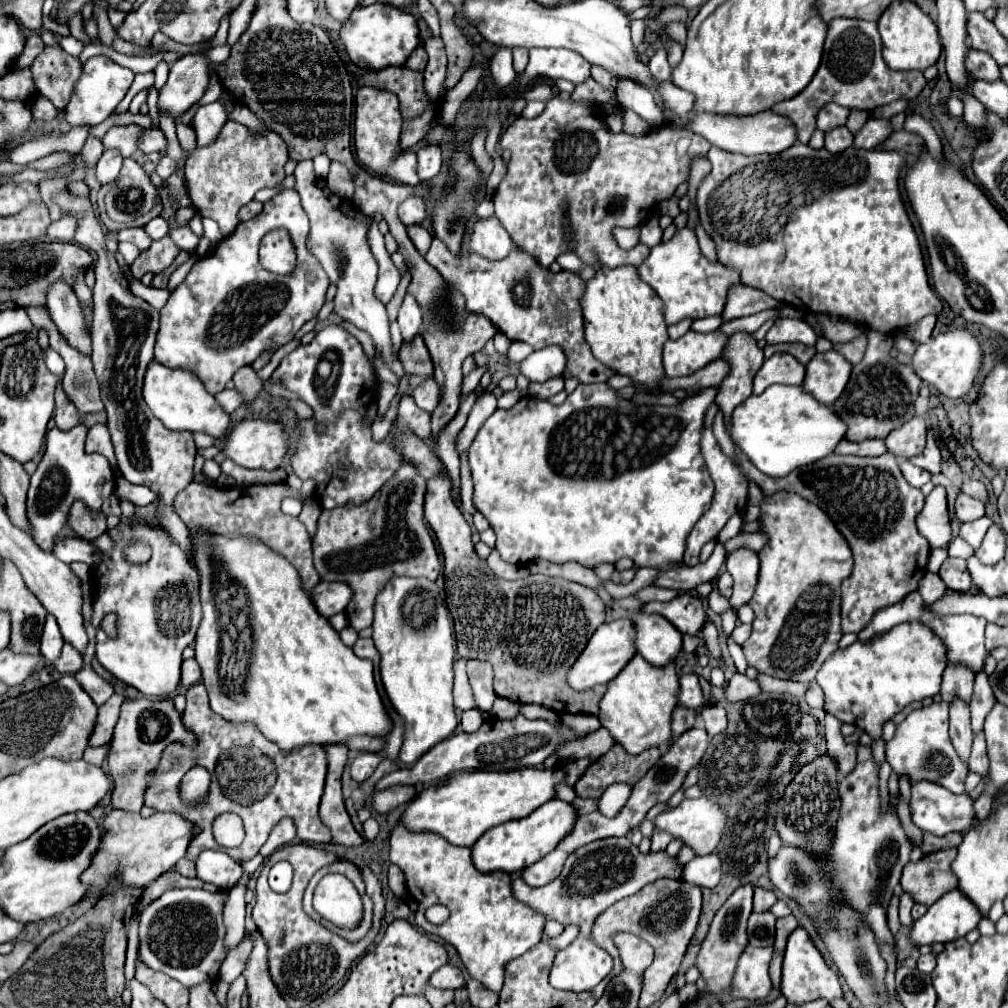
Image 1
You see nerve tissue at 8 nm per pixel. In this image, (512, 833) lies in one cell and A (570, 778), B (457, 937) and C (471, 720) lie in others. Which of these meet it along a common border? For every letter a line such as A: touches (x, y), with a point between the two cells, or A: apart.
A: touches (512, 819)
B: touches (486, 872)
C: apart

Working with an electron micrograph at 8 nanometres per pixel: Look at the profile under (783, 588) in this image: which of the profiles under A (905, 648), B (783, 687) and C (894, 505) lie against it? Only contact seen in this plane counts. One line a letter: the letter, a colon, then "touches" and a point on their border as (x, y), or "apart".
A: touches (823, 664)
B: touches (785, 679)
C: touches (841, 536)

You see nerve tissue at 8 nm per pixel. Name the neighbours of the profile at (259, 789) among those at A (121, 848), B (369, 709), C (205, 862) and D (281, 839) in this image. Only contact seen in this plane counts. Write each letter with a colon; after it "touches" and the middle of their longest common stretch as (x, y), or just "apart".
A: touches (179, 814)
B: touches (254, 723)
C: touches (219, 849)
D: touches (275, 825)

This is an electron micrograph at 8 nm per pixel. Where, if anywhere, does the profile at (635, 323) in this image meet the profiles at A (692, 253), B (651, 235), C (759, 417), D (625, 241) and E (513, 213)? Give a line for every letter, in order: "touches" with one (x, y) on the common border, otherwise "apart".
A: touches (653, 292)
B: apart
C: apart
D: apart
E: touches (616, 267)

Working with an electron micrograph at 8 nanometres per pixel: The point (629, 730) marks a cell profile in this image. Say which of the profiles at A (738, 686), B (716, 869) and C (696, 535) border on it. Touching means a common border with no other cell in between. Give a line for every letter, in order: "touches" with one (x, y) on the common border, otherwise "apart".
A: apart
B: apart
C: apart

